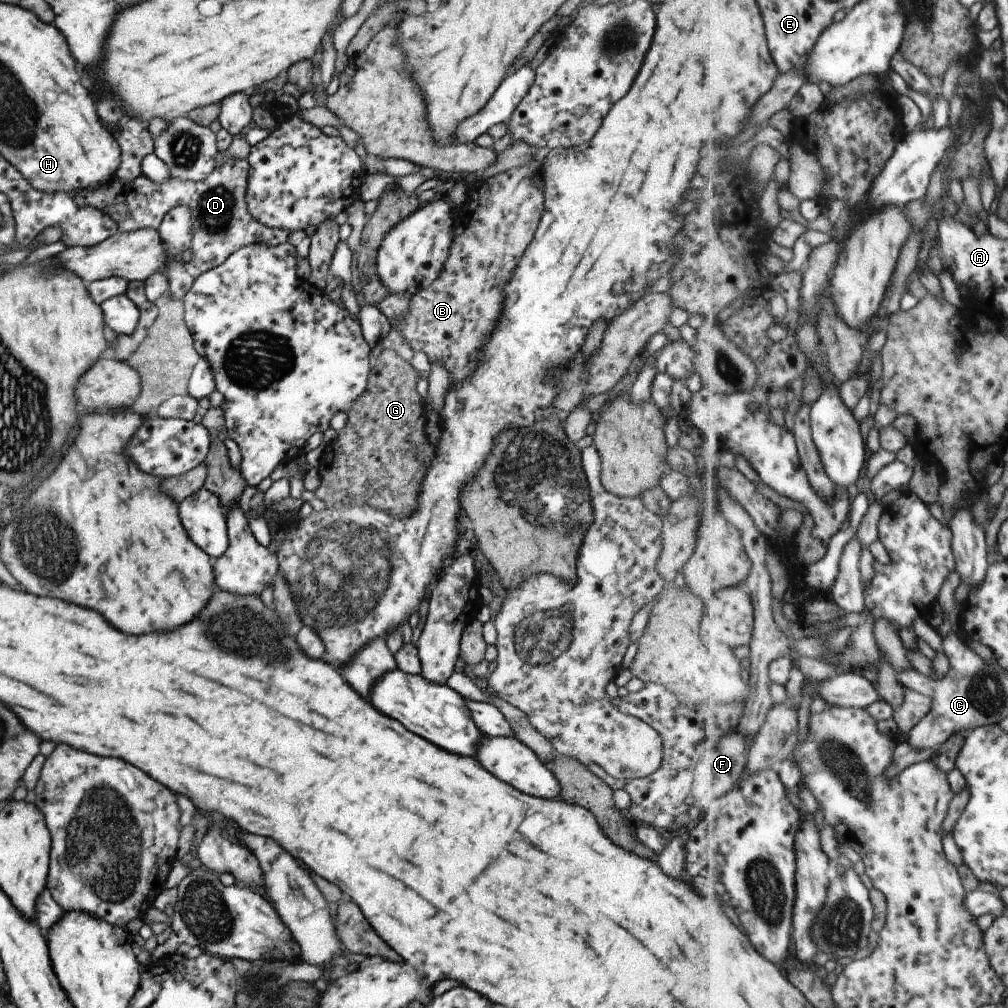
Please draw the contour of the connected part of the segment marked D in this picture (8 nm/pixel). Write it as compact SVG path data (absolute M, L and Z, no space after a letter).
M226 159L219 166L216 166L214 170L209 175L207 175L204 180L201 181L181 181L178 179L169 178L164 182L155 183L151 182L151 180L147 180L147 178L143 176L143 174L140 174L137 178L135 178L135 180L133 180L133 182L131 182L131 184L128 184L123 190L123 196L124 196L123 204L125 204L125 210L123 210L121 214L116 218L116 229L119 232L129 232L141 228L153 228L156 230L159 227L161 220L163 219L163 216L165 216L165 214L167 214L169 210L172 210L174 207L177 206L185 206L189 210L190 224L191 224L191 239L190 239L189 249L185 253L185 256L188 258L186 260L186 265L193 274L201 274L203 272L206 272L207 270L210 270L211 268L214 268L215 266L218 266L219 264L221 264L221 262L223 262L223 260L225 260L225 258L227 258L227 256L229 256L229 254L232 254L233 252L236 252L239 248L242 248L243 246L252 243L264 243L265 245L270 245L270 246L276 246L282 243L287 243L287 238L289 238L290 234L289 231L282 229L268 228L267 226L261 225L259 224L259 222L253 220L253 218L249 215L245 203L247 174L248 174L248 163L246 162L245 159L242 160Z

